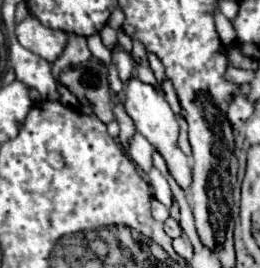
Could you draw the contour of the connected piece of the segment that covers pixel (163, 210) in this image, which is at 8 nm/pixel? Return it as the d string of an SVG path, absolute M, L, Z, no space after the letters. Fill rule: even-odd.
M151 194L151 210L153 210L153 218L159 222L165 222L169 218L169 208L163 206L153 194Z

